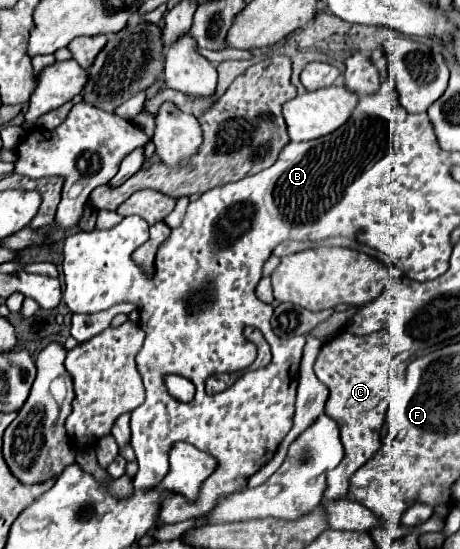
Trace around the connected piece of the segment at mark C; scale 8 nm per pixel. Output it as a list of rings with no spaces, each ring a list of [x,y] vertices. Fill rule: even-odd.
[[[374,332],[370,336],[340,334],[324,342],[314,362],[314,374],[328,386],[330,396],[326,414],[338,422],[340,438],[344,444],[344,460],[328,472],[326,500],[344,498],[350,488],[350,476],[364,466],[372,454],[382,446],[380,430],[386,418],[386,380],[388,380],[388,334]]]

